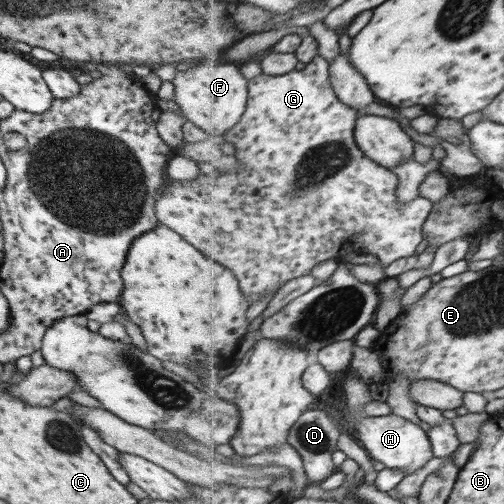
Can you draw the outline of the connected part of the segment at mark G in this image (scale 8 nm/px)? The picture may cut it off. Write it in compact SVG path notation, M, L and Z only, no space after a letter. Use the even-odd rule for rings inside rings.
M317 56L303 70L295 70L282 76L270 76L262 73L253 78L251 88L253 88L253 102L257 100L255 102L257 108L267 108L267 102L269 102L269 106L273 110L251 110L249 108L247 116L243 116L241 122L223 135L220 141L225 144L229 152L228 164L208 169L205 175L195 178L195 182L193 180L185 182L185 184L169 182L166 188L161 189L154 202L154 213L157 220L163 226L167 226L169 230L177 232L183 240L187 240L191 246L195 246L209 260L215 260L215 256L219 256L219 262L223 266L231 268L235 272L235 276L239 276L239 282L243 284L243 292L247 292L246 298L250 304L259 302L265 294L275 295L276 291L294 278L311 275L313 268L326 260L338 258L340 262L344 263L345 256L349 256L351 252L372 254L378 257L385 266L389 266L391 262L395 262L399 258L413 256L415 250L419 248L419 244L425 240L423 227L434 208L434 202L420 196L407 206L403 206L399 202L398 187L401 181L399 181L398 174L371 160L371 157L368 157L358 145L354 135L355 127L358 124L358 112L350 105L344 104L338 97L338 93L335 92L334 86L331 85L330 64L327 64L327 60L323 56Z

